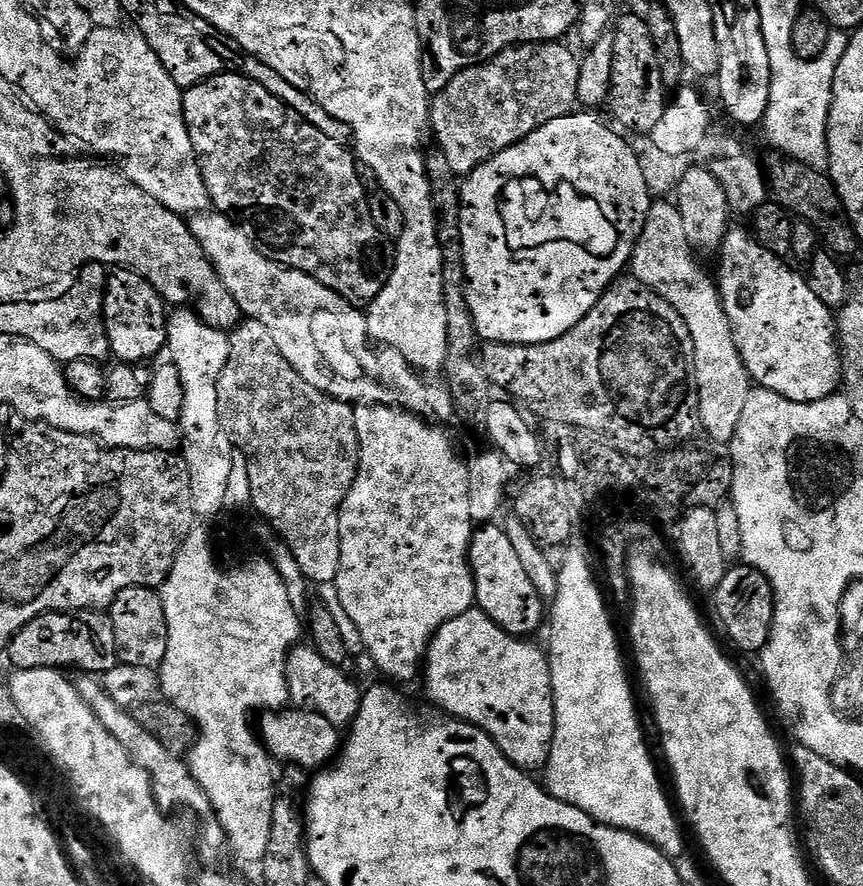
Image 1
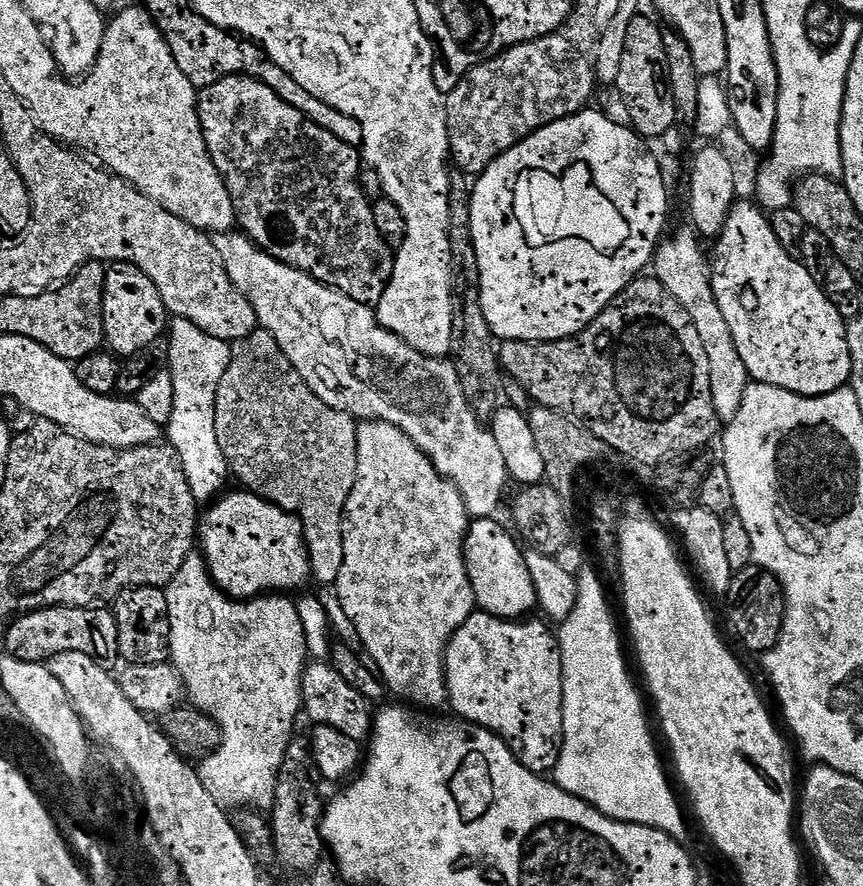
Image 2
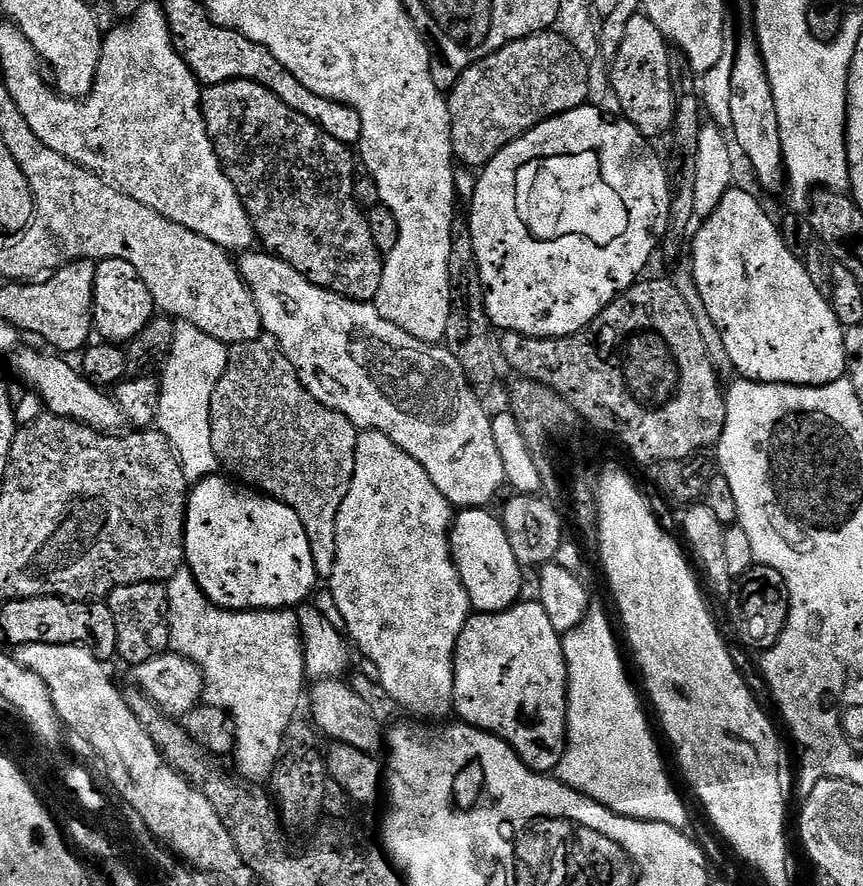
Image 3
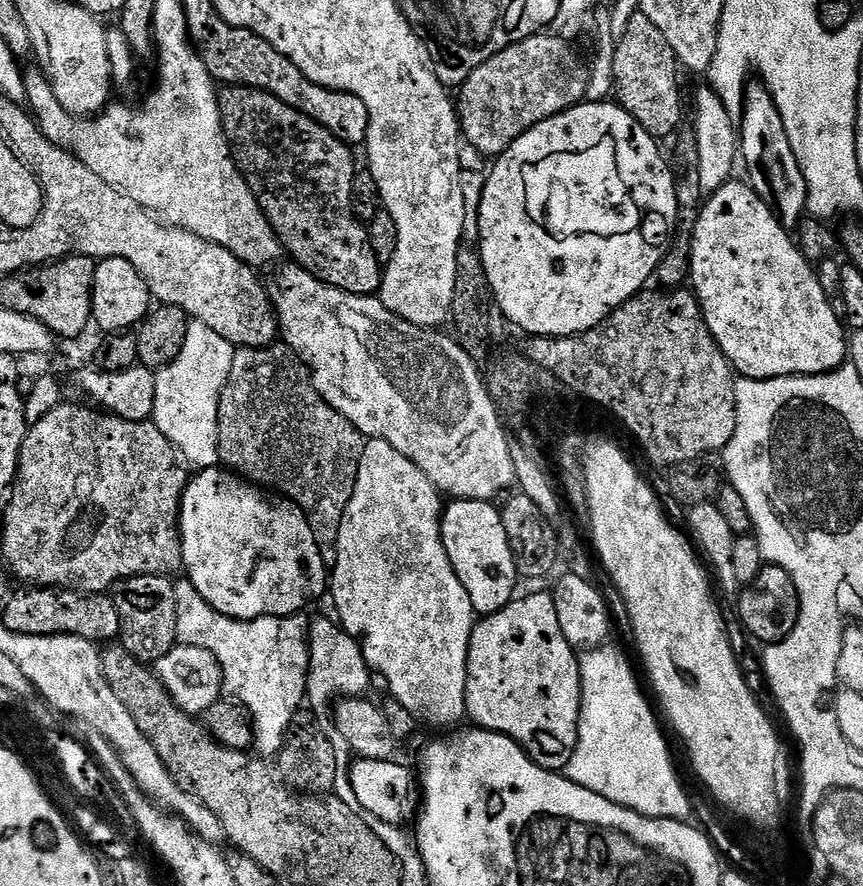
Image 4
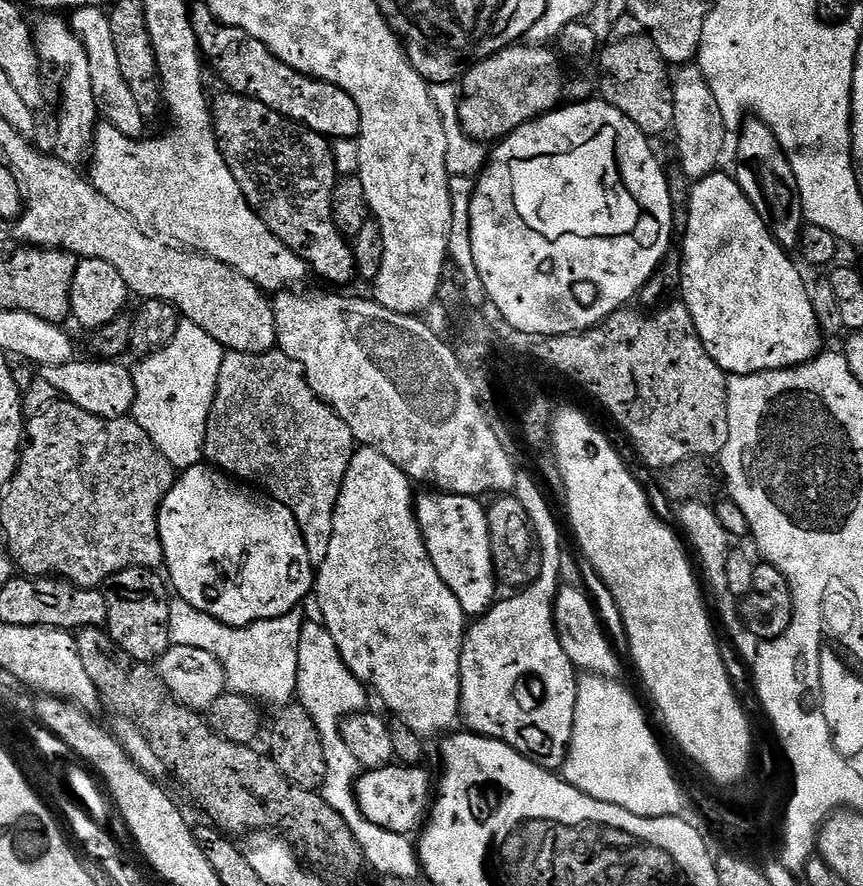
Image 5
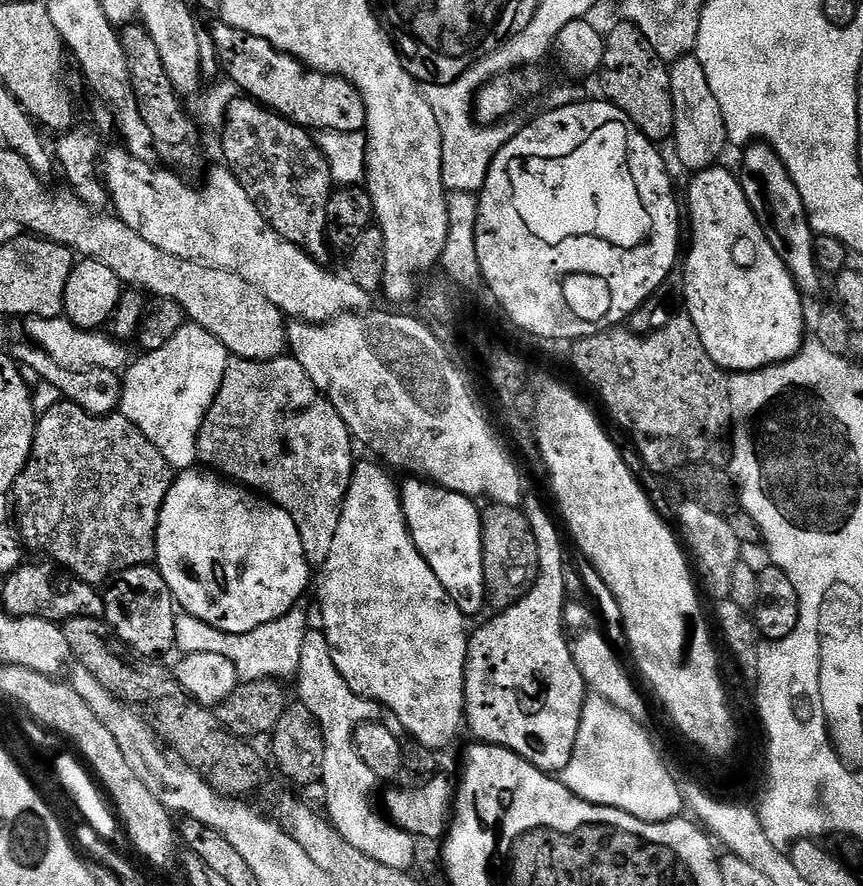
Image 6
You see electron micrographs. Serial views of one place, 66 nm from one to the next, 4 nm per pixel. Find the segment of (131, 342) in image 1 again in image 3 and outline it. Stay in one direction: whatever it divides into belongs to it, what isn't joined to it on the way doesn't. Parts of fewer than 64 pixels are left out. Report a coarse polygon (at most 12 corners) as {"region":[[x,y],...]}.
{"region":[[125,260],[96,264],[94,328],[129,342],[157,315]]}

